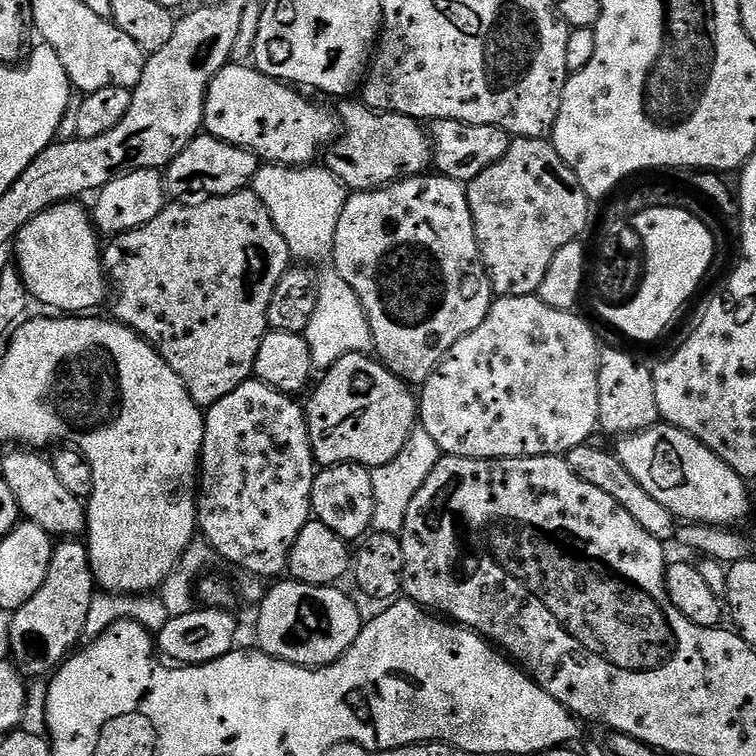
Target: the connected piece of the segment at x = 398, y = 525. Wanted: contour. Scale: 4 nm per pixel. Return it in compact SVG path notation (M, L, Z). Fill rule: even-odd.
M422 427L412 429L410 438L406 438L406 446L398 450L398 458L386 462L386 466L371 469L372 489L374 490L374 514L372 528L391 536L397 535L404 529L406 510L410 510L410 502L414 502L414 494L422 490L422 482L430 478L430 470L438 466L441 458L440 447L430 434Z

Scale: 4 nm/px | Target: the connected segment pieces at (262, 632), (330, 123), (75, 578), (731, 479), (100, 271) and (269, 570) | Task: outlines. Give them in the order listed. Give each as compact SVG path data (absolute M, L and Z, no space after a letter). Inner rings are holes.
M291 578L281 579L273 588L265 591L264 599L258 605L260 613L256 616L256 640L259 651L267 656L273 656L276 660L285 660L291 664L297 664L303 668L325 668L332 664L358 638L362 627L360 620L360 608L344 592L339 592L339 587L325 586L323 584L303 584Z
M229 62L225 68L218 70L208 87L204 103L203 131L222 142L230 142L239 148L250 150L261 161L269 164L291 164L293 166L308 166L312 160L321 155L328 145L338 136L338 120L324 108L311 104L303 91L289 86L285 81L276 80L273 76L262 74L255 66L248 68L244 64Z
M64 538L53 547L46 582L42 582L38 594L34 594L26 606L11 613L12 625L8 628L8 644L12 647L13 656L11 659L25 677L47 677L81 643L86 614L98 588L90 566L88 544L82 541L80 538Z
M661 422L652 428L635 432L633 436L625 436L622 442L617 444L620 445L615 445L614 451L626 466L626 470L630 470L638 486L642 486L642 490L646 490L650 498L662 502L662 506L666 506L666 510L670 510L673 517L681 521L697 520L698 523L704 524L703 526L736 526L732 524L747 518L749 485L744 477L739 476L731 466L722 462L722 458L718 458L718 454L711 452L690 434L678 430L672 424Z
M65 202L48 208L22 226L14 241L15 267L26 282L33 301L60 314L88 314L110 296L110 282L104 271L102 240L87 207Z
M251 379L242 382L242 386L238 386L238 390L230 390L230 394L226 394L226 398L222 398L218 402L214 402L214 406L210 406L204 412L204 441L202 442L202 450L200 451L200 466L198 469L198 495L196 498L196 522L198 525L199 535L202 537L203 543L207 544L212 549L217 557L220 556L228 564L233 564L236 568L241 568L244 572L249 572L247 575L252 578L265 578L264 576L276 576L272 578L280 578L285 575L288 567L288 559L290 558L290 550L294 546L294 538L298 538L298 534L302 534L302 526L306 526L309 520L313 519L312 514L312 491L314 490L314 482L316 481L316 474L318 465L316 459L312 456L312 443L310 442L310 434L308 433L308 417L305 409L300 408L295 404L293 397L286 392L279 392L277 388L271 388L269 384L262 383L261 380Z

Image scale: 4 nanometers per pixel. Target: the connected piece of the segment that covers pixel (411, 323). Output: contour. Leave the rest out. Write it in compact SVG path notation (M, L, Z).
M439 174L409 176L407 180L398 180L395 184L387 184L385 188L375 188L373 192L352 192L342 210L342 218L338 218L338 230L334 234L334 246L330 259L336 263L333 264L335 272L348 283L350 290L354 290L354 294L358 294L358 298L362 302L364 313L370 322L375 355L385 368L388 368L399 380L409 386L423 385L424 381L430 378L433 370L442 362L442 358L450 350L450 346L454 346L454 342L458 342L458 338L466 338L466 334L470 334L474 330L478 330L478 326L482 326L494 299L492 284L488 280L484 264L480 261L467 187Z

